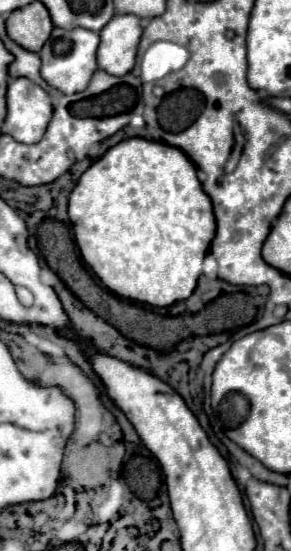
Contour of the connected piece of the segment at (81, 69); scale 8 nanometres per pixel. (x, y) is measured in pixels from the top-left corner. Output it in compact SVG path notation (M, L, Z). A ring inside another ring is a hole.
M55 27L47 43L43 45L39 57L41 57L40 74L51 87L59 89L65 95L81 93L87 89L93 73L97 71L97 61L95 61L95 51L99 47L99 33L87 31L81 27L75 27L71 31Z

